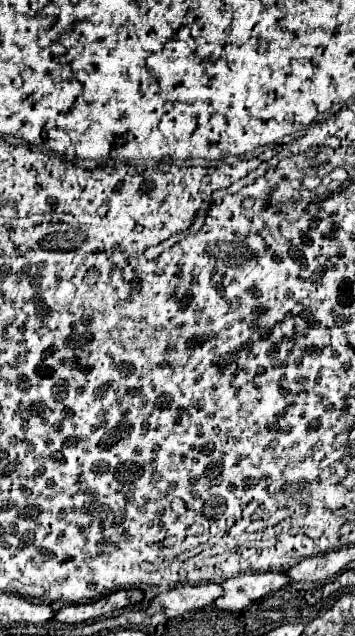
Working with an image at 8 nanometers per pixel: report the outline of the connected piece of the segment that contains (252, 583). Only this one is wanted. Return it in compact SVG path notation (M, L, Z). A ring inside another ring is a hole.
M250 573L226 579L222 583L224 594L215 600L218 609L246 609L266 595L271 597L288 583L288 577L282 573Z

